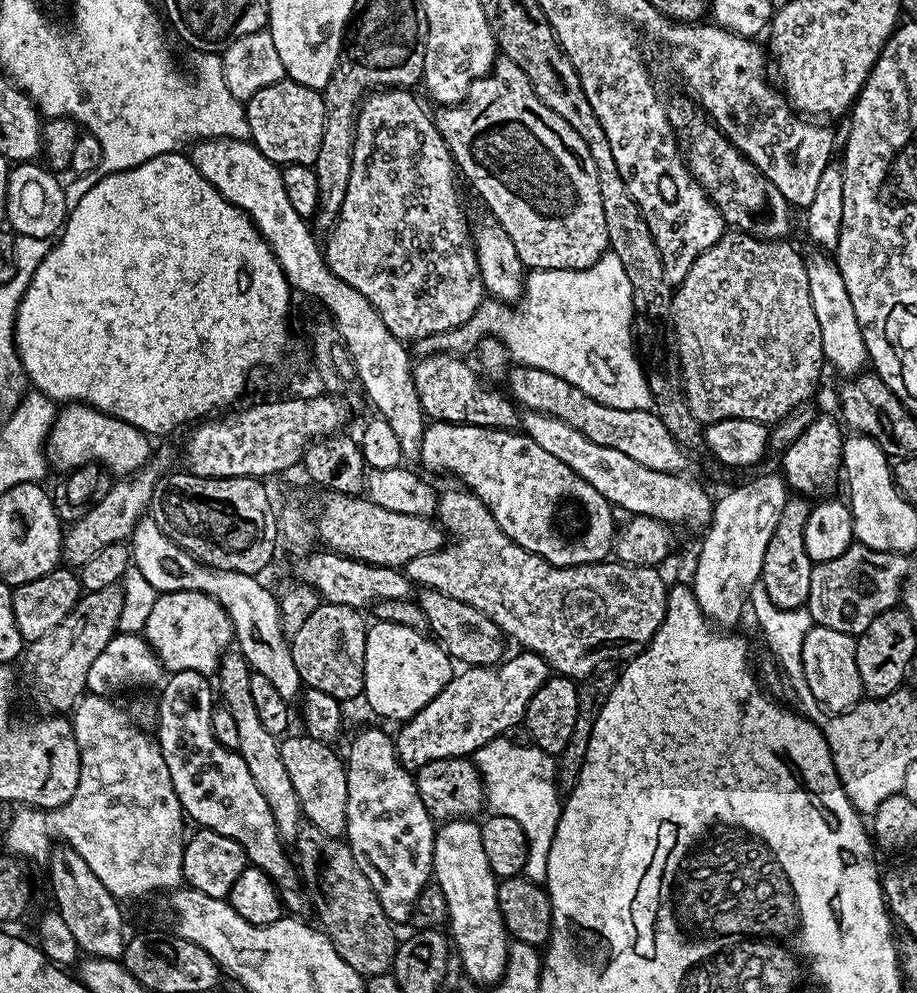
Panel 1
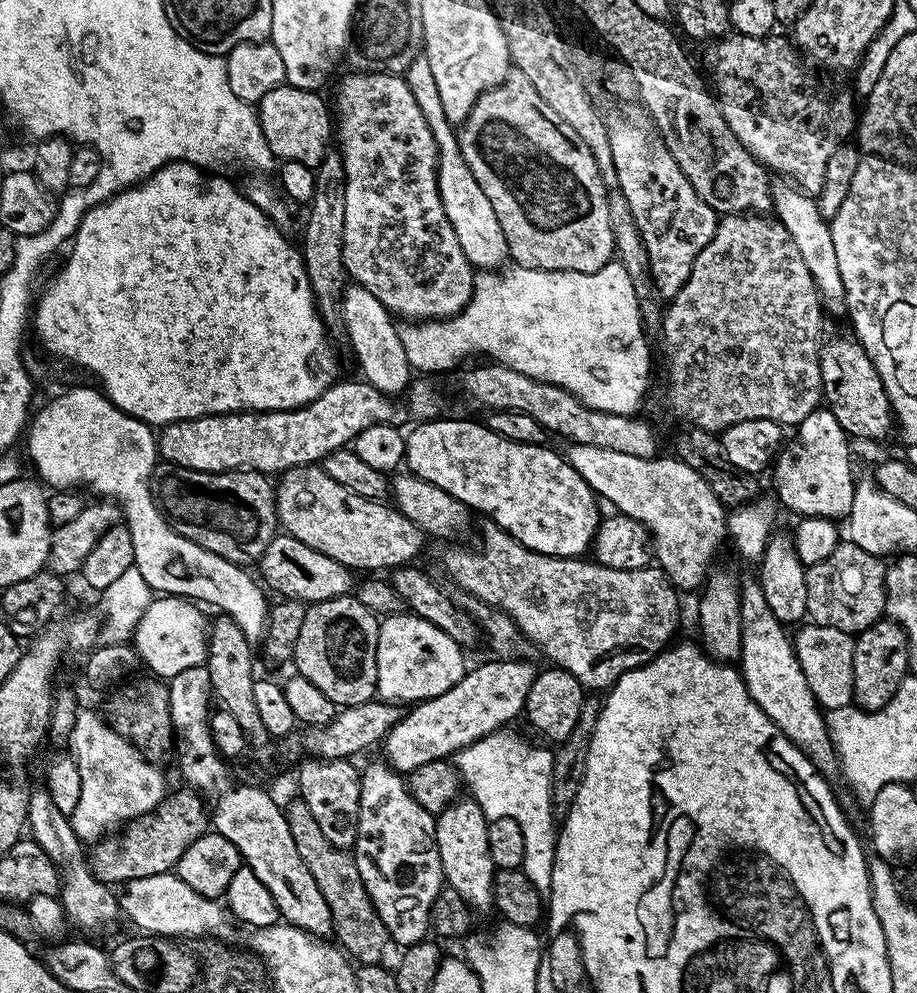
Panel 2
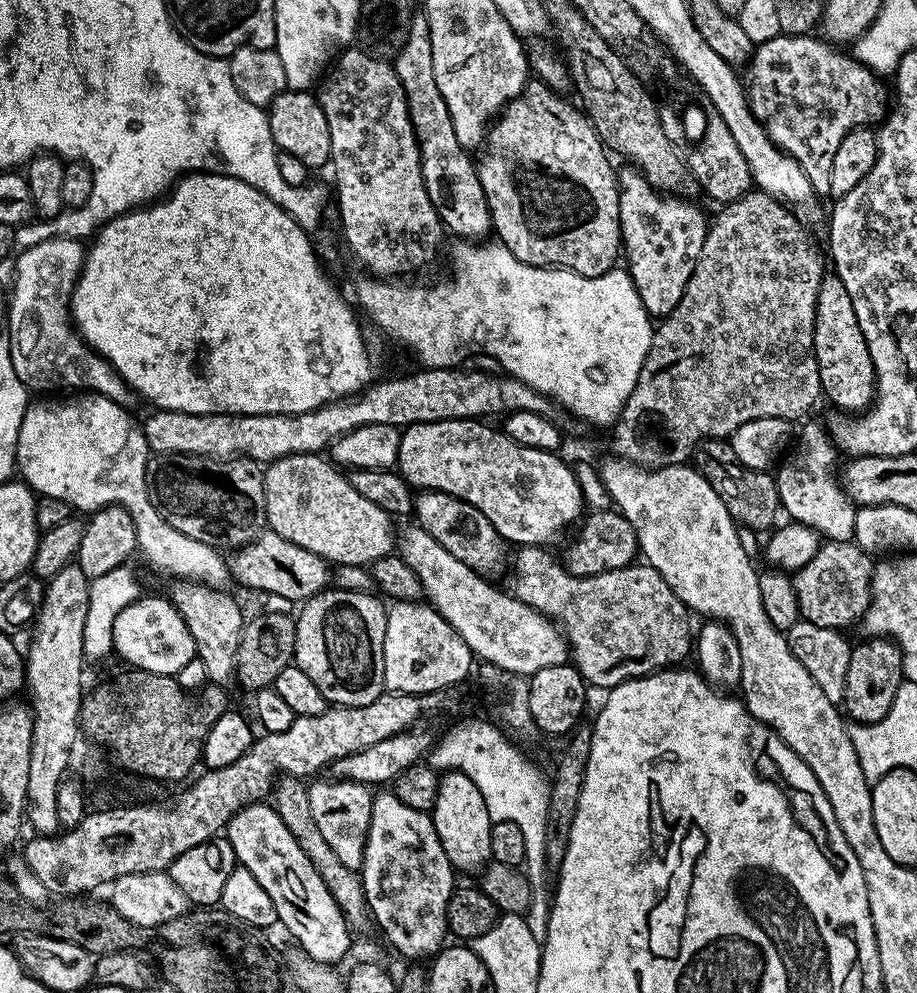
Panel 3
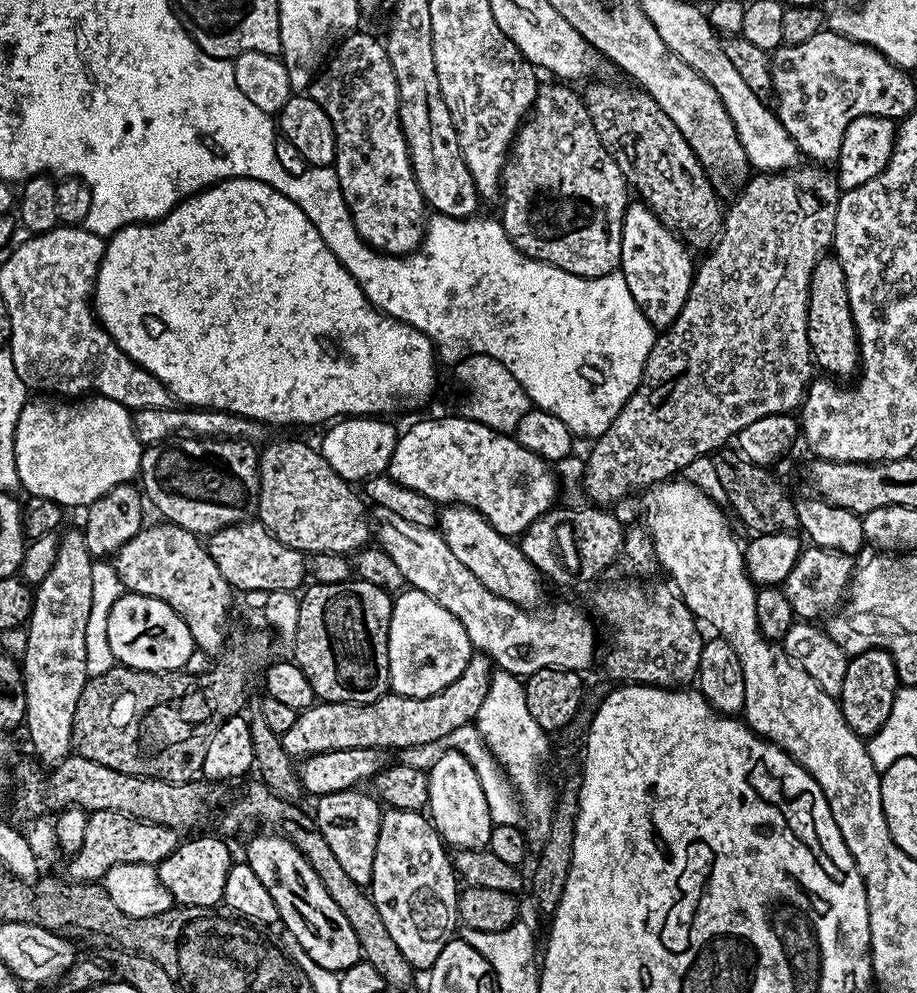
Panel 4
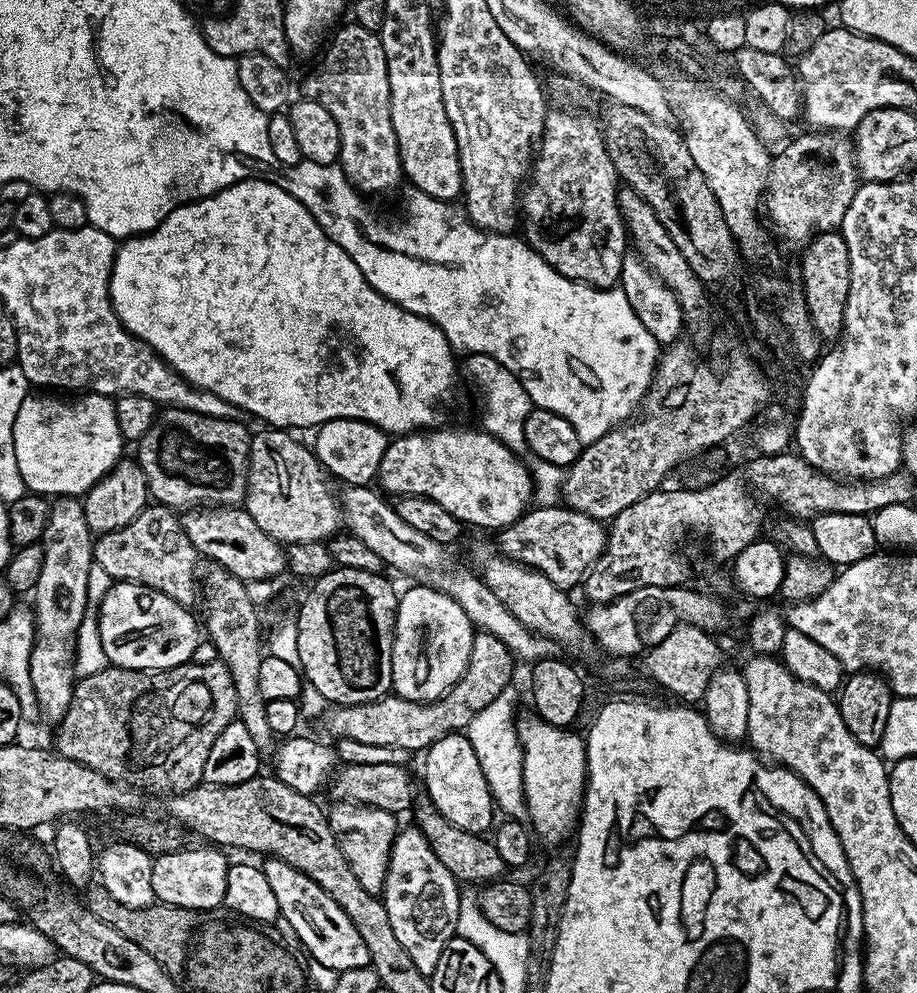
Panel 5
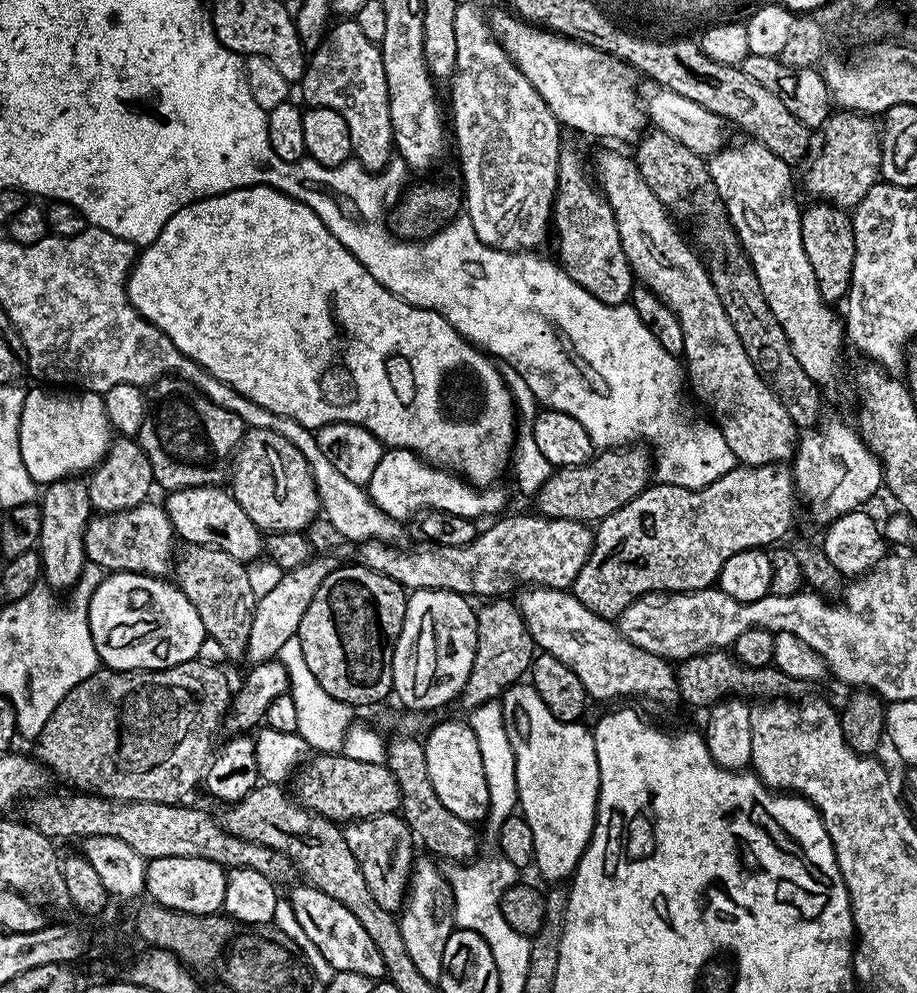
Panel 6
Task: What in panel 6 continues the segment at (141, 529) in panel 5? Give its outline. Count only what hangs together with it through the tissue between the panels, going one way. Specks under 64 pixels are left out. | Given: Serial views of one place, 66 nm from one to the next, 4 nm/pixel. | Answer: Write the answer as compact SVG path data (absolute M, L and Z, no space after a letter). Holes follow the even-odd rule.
M145 502L125 512L105 512L93 515L84 531L84 554L89 564L97 564L108 572L144 572L147 576L167 577L174 568L172 540L174 533L167 510L159 503Z

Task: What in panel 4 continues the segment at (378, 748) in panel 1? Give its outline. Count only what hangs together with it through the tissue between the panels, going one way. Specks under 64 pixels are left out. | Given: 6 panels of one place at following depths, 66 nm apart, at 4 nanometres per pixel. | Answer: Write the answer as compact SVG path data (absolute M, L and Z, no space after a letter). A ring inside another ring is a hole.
M388 808L383 813L378 846L374 850L370 895L378 914L382 914L382 922L386 922L386 930L390 930L390 938L394 938L398 950L402 950L402 958L416 970L431 970L434 962L438 962L438 954L442 954L442 946L458 932L458 873L447 851L449 849L424 812Z

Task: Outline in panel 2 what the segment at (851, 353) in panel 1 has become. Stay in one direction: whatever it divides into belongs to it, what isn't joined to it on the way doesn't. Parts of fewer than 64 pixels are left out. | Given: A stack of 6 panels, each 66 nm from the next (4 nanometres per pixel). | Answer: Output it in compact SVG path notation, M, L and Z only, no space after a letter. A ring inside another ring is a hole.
M789 183L772 187L772 210L777 221L790 234L792 241L802 255L806 268L814 278L816 291L820 295L823 309L829 314L843 315L847 311L845 287L839 273L838 258L835 257L831 225L824 220L819 203L805 191L792 187ZM787 184L787 185L786 185ZM790 186L790 187L789 187ZM776 212L776 213L775 213Z

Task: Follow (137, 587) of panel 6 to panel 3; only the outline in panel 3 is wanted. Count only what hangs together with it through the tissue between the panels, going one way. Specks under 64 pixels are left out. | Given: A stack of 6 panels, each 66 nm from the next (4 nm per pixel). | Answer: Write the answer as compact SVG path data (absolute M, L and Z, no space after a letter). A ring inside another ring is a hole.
M146 596L138 598L130 606L126 606L126 610L122 610L122 614L116 619L112 631L112 647L117 657L120 655L122 659L132 663L129 665L133 669L163 676L176 676L182 670L182 666L186 666L196 656L196 643L186 622L172 605L171 599L159 600L156 596Z

